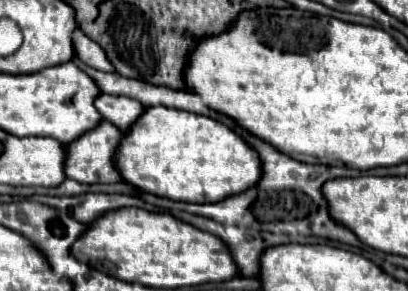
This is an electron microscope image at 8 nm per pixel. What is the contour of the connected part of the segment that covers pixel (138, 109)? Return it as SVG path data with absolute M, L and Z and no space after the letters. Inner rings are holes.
M102 93L94 105L106 121L114 123L122 131L126 131L126 127L130 127L130 123L134 123L134 119L138 119L138 115L142 115L144 111L142 103L132 97L116 97L106 93Z

